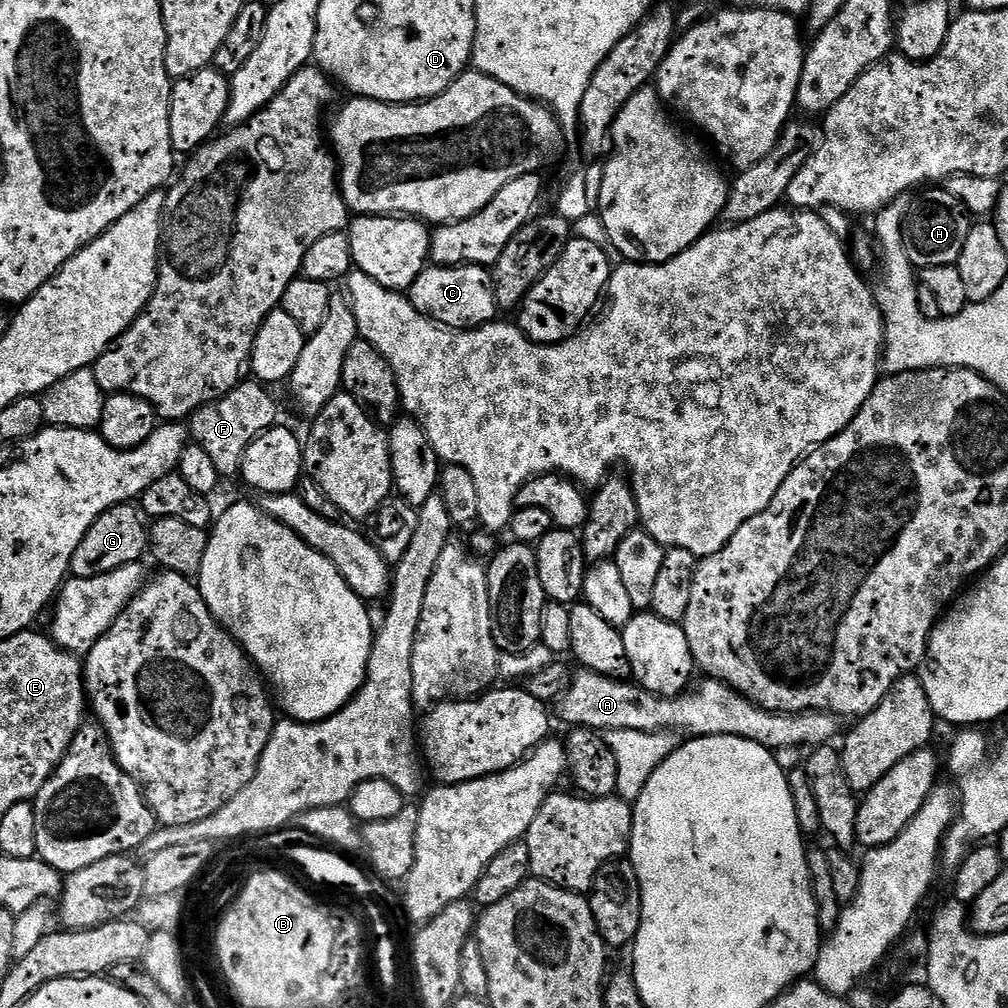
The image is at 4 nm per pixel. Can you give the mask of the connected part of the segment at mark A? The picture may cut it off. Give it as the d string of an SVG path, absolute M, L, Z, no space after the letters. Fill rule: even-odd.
M587 670L577 673L577 676L575 673L571 677L570 686L564 691L564 695L555 701L554 709L560 715L561 722L568 724L567 726L589 728L599 734L614 730L675 730L680 734L689 732L687 735L692 738L737 736L769 750L800 748L803 744L808 744L809 749L828 746L835 741L832 739L836 735L841 735L841 717L833 716L831 712L771 712L754 701L747 700L738 690L720 680L704 678L700 685L697 683L679 696L659 696L628 680L615 680Z

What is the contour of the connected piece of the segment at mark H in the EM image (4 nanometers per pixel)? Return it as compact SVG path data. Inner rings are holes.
M940 186L924 191L919 193L921 196L917 200L911 201L908 215L904 218L904 255L917 270L955 264L962 254L962 246L966 246L966 234L970 234L974 223L965 204L954 198L954 194Z

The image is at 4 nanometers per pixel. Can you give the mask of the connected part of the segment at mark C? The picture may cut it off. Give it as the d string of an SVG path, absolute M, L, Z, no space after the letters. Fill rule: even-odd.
M459 264L453 268L441 268L439 266L425 267L418 274L418 278L412 283L412 287L406 292L408 300L423 316L428 317L442 328L481 328L484 324L491 324L497 319L496 295L492 285L492 274L487 267L478 264Z

